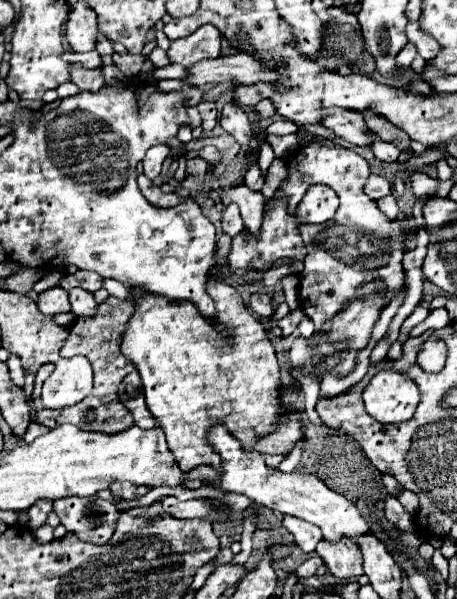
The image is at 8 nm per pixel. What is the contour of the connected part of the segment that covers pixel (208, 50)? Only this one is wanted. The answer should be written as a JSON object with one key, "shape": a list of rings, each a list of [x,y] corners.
{"shape":[[[202,25],[192,35],[172,41],[168,49],[168,59],[184,67],[192,67],[202,59],[214,59],[218,55],[220,55],[220,31],[212,25]]]}

